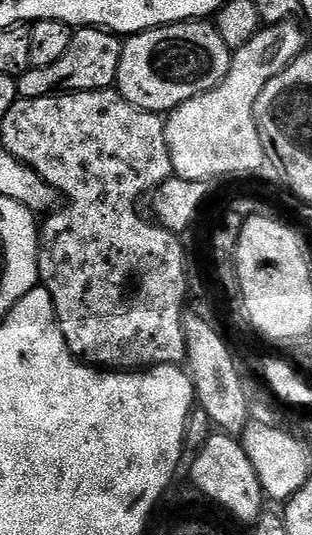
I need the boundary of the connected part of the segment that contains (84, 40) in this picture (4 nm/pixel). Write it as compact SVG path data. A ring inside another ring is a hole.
M80 28L73 33L66 56L46 64L46 68L32 66L16 79L16 92L21 98L45 98L51 94L77 94L115 87L118 64L122 60L124 42L110 30Z

